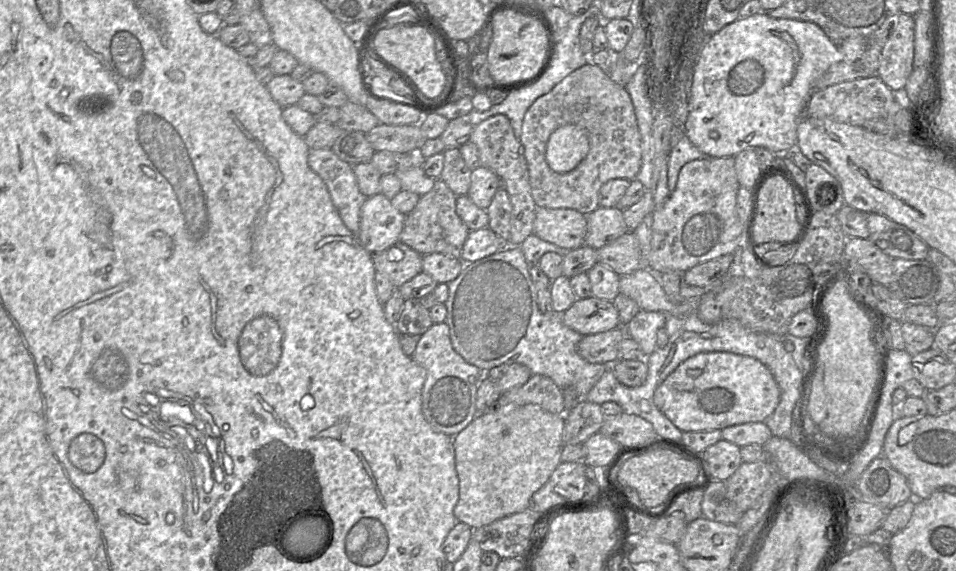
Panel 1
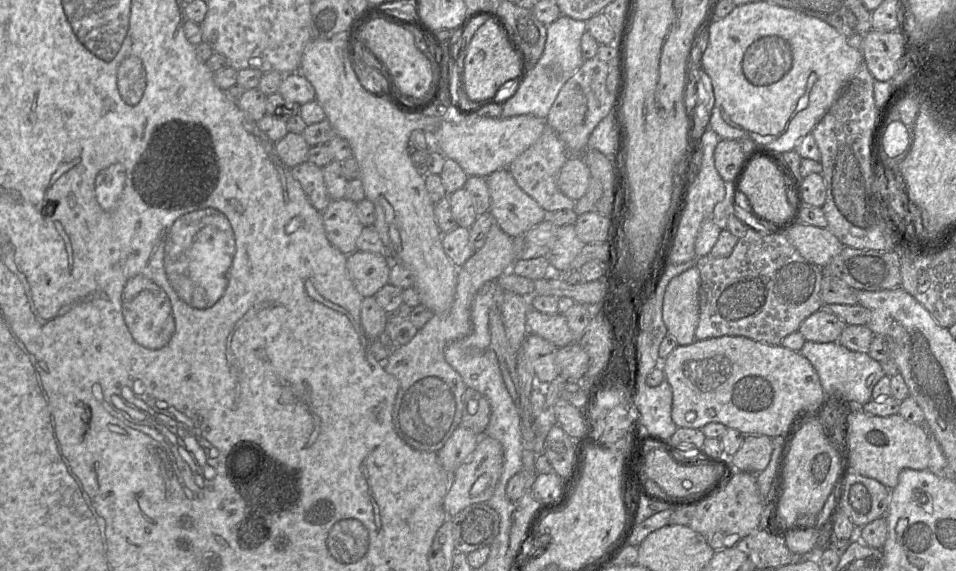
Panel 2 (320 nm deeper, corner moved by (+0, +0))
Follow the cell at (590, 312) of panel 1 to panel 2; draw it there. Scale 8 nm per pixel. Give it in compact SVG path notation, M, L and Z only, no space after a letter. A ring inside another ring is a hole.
M530 308L526 315L528 333L536 334L557 348L573 343L574 337L564 314L545 314Z

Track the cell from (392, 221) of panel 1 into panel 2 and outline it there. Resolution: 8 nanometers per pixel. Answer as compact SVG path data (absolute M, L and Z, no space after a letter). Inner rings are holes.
M347 198L331 200L328 206L320 211L328 240L345 255L357 251L356 242L364 228L357 215L356 203Z

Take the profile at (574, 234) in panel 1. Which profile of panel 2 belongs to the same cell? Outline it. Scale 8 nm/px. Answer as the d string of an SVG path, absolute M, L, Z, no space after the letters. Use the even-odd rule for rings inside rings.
M499 169L485 177L489 193L489 212L500 228L516 237L547 217L547 212L524 190L507 169Z

